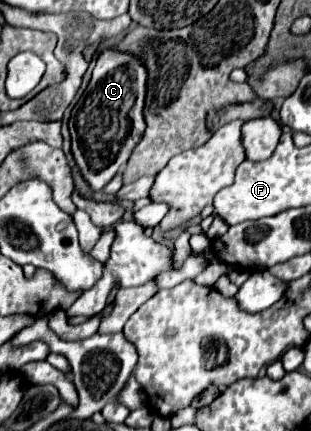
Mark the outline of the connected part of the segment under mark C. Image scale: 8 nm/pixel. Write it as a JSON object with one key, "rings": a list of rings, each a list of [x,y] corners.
{"rings":[[[114,47],[100,51],[92,79],[80,101],[74,105],[68,123],[74,159],[82,171],[82,177],[94,191],[100,191],[116,175],[120,165],[128,161],[132,149],[142,139],[142,133],[146,129],[142,115],[146,83],[148,71],[140,57],[118,51]]]}

